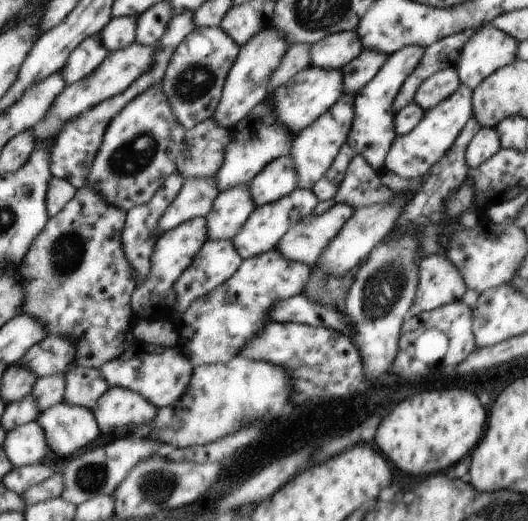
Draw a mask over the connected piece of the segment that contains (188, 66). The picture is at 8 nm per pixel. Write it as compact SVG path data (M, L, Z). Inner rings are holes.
M219 26L194 28L172 52L160 87L185 130L192 129L214 113L225 77L238 52L239 46Z

